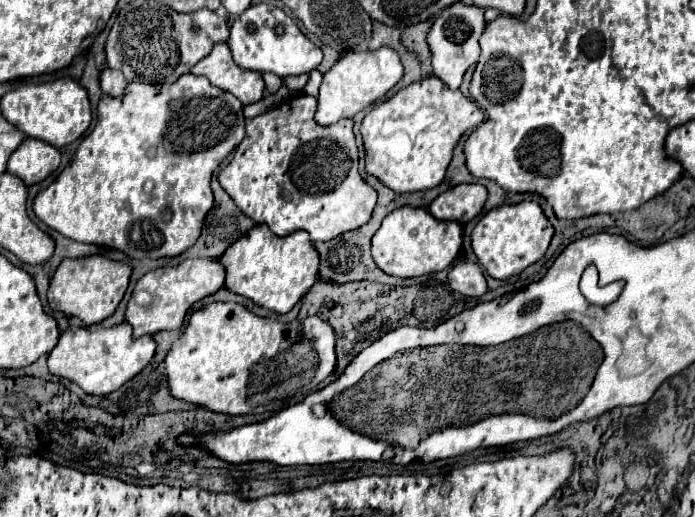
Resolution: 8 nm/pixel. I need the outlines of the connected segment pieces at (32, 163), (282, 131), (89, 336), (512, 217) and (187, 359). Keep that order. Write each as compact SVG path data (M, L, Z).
M25 138L21 146L11 154L7 162L7 172L19 176L27 186L31 186L53 174L59 164L61 154L55 146L43 140Z
M301 94L281 102L279 106L247 118L245 138L237 146L233 160L217 174L219 184L235 200L245 216L257 224L267 224L275 234L287 236L297 230L311 234L311 240L333 240L335 236L355 230L371 218L377 192L359 174L359 156L353 136L353 120L345 118L333 126L319 126L313 116L317 98Z
M127 322L111 328L87 330L83 326L69 326L61 336L59 344L47 356L49 372L75 382L87 394L107 396L121 388L131 376L139 374L155 354L155 340L151 336L133 338Z
M525 200L519 204L503 204L489 210L473 228L471 246L487 274L497 280L505 280L537 262L547 252L551 238L553 226L545 218L541 206L533 200Z
M211 302L211 304L205 304L201 310L195 310L191 314L189 324L185 326L183 334L179 336L177 342L171 344L171 348L165 356L165 374L167 374L169 394L173 398L179 398L179 400L185 400L185 402L191 402L191 404L197 404L197 406L203 406L207 410L221 412L221 414L261 414L261 412L275 414L291 404L301 402L307 394L315 392L319 388L319 384L333 372L333 368L335 368L335 334L333 334L333 328L325 320L321 320L319 316L307 316L305 320L295 320L295 322L283 324L283 322L255 316L245 306L235 304L235 302Z

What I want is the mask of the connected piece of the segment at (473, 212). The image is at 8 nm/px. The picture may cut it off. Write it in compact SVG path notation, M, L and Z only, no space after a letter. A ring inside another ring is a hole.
M457 184L457 186L449 188L447 192L439 194L431 202L429 212L437 220L455 220L459 224L465 224L481 212L485 200L487 200L485 186Z

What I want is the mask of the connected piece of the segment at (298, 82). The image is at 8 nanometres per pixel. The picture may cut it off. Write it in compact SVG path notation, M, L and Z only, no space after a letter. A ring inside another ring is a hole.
M299 74L299 76L285 76L285 78L283 78L283 84L285 84L289 90L293 90L293 92L303 90L303 86L307 84L307 74Z

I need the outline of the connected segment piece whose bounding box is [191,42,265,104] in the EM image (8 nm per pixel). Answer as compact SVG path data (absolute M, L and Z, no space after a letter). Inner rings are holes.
M217 42L213 50L191 68L191 74L205 76L213 86L231 92L243 104L251 104L263 98L265 84L261 74L237 68L225 42Z

